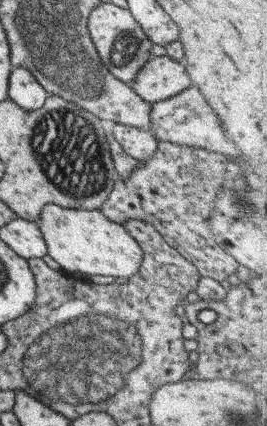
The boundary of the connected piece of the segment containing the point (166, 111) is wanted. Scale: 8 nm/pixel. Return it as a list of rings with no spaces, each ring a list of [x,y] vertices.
[[[195,86],[186,87],[166,100],[151,103],[149,133],[159,142],[166,141],[184,146],[232,155],[232,142],[220,128],[220,120]]]

